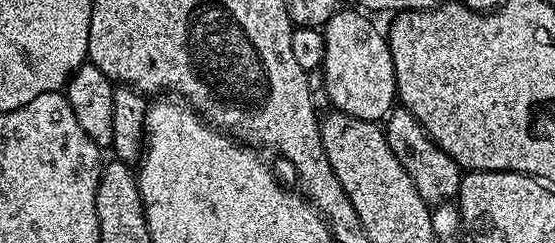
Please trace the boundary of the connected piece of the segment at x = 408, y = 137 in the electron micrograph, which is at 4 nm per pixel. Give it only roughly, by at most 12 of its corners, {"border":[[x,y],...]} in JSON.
{"border":[[407,108],[386,117],[389,150],[427,205],[458,197],[465,175]]}

